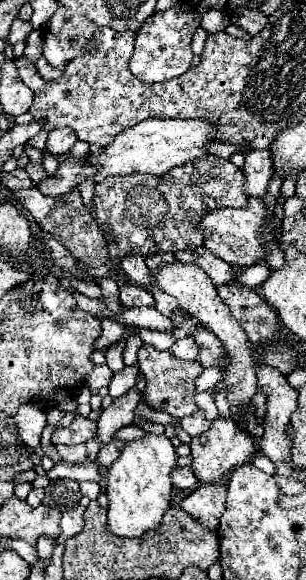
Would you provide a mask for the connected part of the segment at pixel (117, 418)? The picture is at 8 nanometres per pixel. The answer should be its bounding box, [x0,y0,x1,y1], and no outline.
[96,388,140,446]

